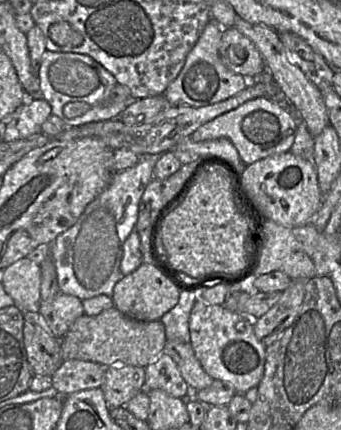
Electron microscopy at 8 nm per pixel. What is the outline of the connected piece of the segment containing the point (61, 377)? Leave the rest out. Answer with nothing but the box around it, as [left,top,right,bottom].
[52,360,105,396]

